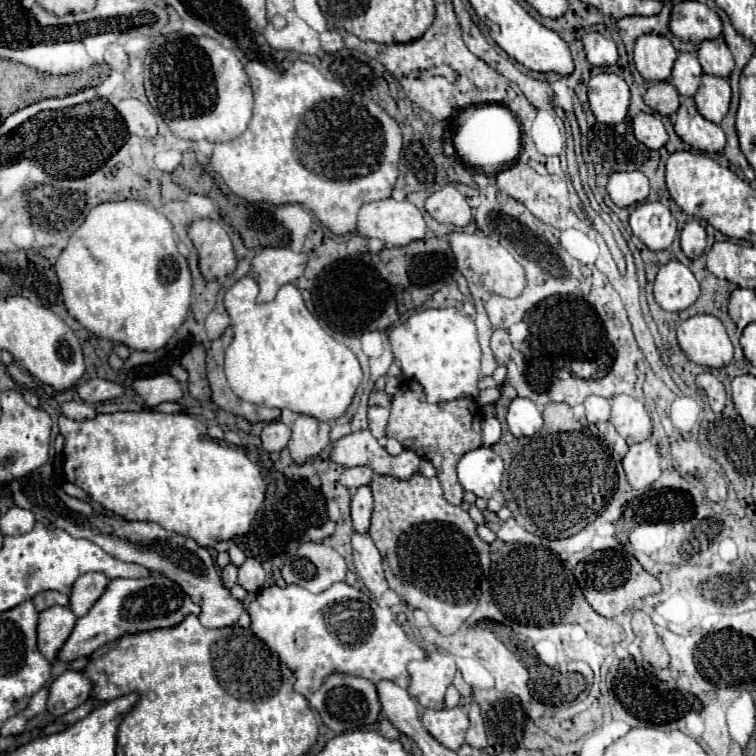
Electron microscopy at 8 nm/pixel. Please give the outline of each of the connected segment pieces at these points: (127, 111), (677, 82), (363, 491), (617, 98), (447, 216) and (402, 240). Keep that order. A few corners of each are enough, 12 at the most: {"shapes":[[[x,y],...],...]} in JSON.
{"shapes":[[[124,99],[116,111],[130,133],[154,137],[156,117],[138,99]],[[680,53],[670,83],[694,97],[702,67],[694,53]],[[372,487],[352,495],[354,531],[366,533],[372,515]],[[616,73],[588,83],[588,101],[606,125],[624,121],[630,89]],[[454,185],[426,199],[436,221],[464,227],[472,221],[468,199]],[[392,197],[362,205],[358,231],[390,247],[428,237],[420,209]]]}

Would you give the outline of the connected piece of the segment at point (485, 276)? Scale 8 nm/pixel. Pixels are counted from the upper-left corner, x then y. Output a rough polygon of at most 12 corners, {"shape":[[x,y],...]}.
{"shape":[[482,233],[448,235],[472,295],[518,297],[522,265]]}

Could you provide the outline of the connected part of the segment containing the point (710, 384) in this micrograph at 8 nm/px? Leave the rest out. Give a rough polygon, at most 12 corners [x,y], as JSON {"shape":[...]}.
{"shape":[[710,371],[696,377],[706,391],[712,411],[720,413],[726,405],[726,389]]}

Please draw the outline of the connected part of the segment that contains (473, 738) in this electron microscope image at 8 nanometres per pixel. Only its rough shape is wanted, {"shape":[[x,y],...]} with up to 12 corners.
{"shape":[[470,703],[470,729],[466,743],[474,749],[486,747],[486,731],[480,709]]}

